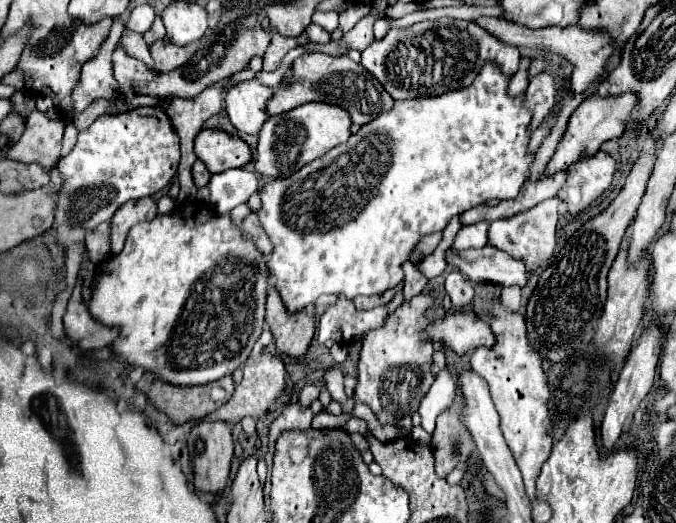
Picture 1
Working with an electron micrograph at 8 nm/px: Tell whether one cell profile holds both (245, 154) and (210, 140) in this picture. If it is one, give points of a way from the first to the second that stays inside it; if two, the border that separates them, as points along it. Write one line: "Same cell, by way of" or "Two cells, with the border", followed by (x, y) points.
Same cell, by way of (220, 136)

